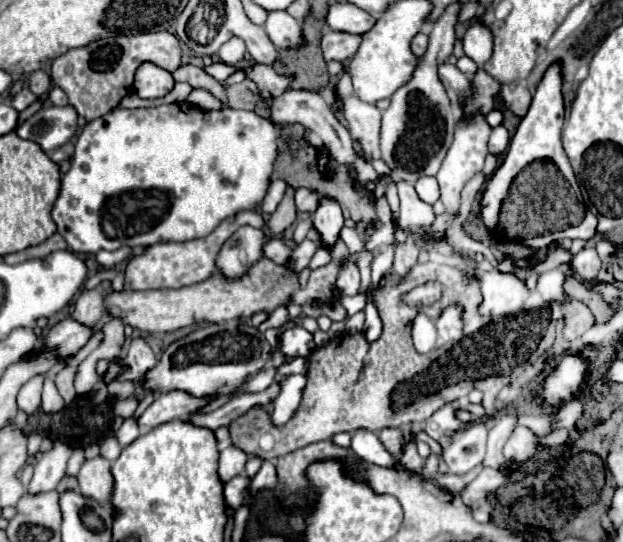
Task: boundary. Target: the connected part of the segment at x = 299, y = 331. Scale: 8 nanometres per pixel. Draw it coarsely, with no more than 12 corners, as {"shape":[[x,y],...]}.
{"shape":[[302,326],[286,328],[278,342],[286,356],[308,356],[316,348]]}

